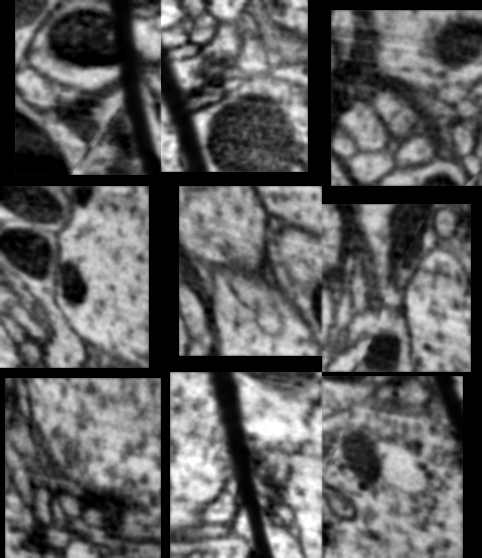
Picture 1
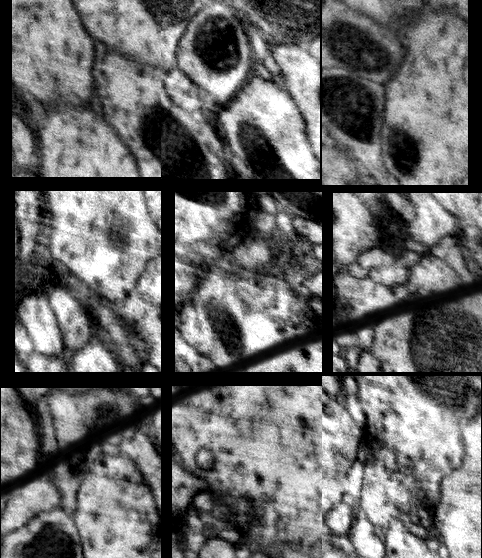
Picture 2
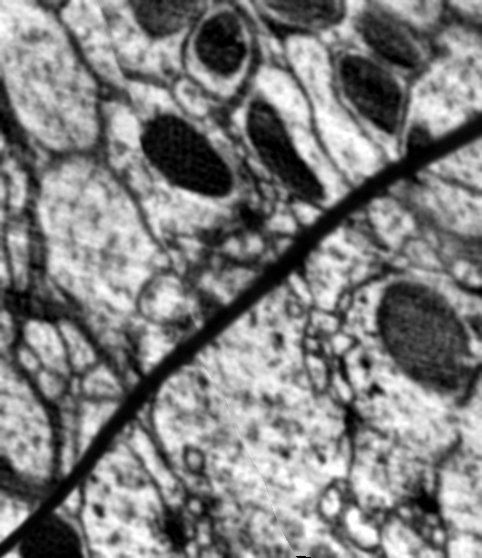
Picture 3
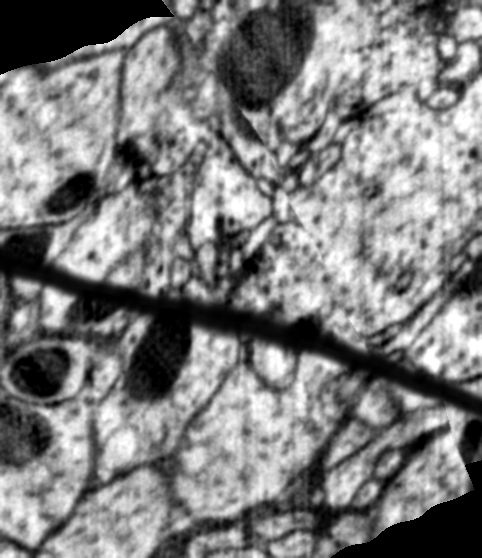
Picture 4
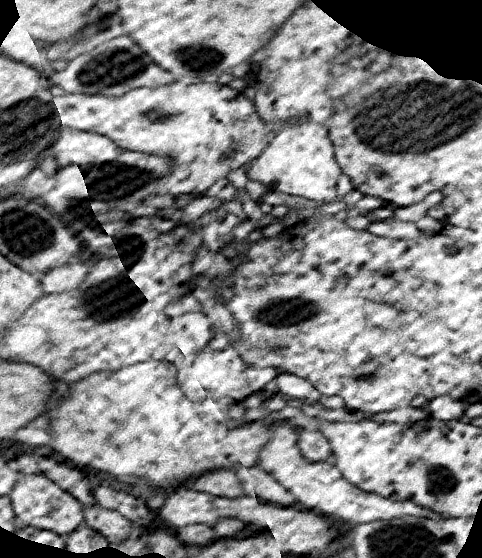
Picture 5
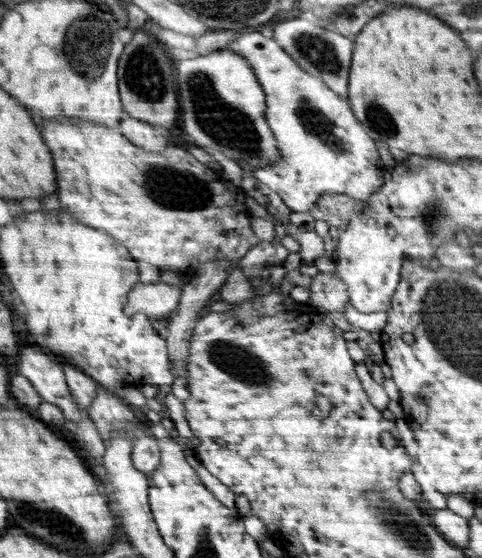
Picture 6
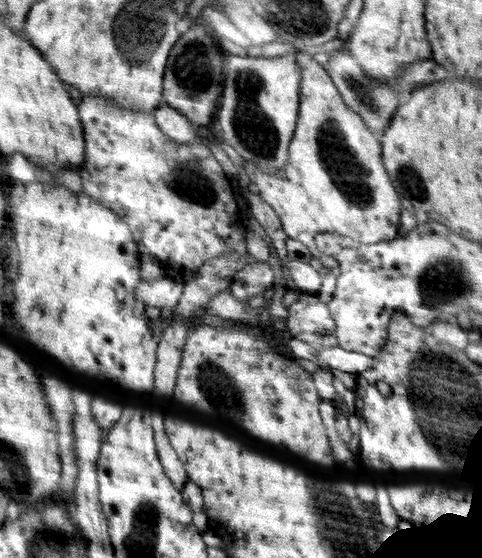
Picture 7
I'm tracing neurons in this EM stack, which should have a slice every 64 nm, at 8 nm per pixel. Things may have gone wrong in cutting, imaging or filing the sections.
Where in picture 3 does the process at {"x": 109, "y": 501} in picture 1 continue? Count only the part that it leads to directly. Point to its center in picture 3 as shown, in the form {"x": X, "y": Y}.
{"x": 262, "y": 451}

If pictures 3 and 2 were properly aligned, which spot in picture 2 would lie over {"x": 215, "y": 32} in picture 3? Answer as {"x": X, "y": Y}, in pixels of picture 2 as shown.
{"x": 206, "y": 36}

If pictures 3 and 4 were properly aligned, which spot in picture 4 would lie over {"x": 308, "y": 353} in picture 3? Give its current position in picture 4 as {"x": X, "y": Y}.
{"x": 299, "y": 185}

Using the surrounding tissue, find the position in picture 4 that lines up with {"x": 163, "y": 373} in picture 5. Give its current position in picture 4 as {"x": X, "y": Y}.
{"x": 246, "y": 378}

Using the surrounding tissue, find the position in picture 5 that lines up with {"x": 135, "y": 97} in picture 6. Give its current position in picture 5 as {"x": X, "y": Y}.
{"x": 38, "y": 261}

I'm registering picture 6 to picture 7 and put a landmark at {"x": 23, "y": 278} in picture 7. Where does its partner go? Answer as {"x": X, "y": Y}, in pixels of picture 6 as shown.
{"x": 27, "y": 312}

